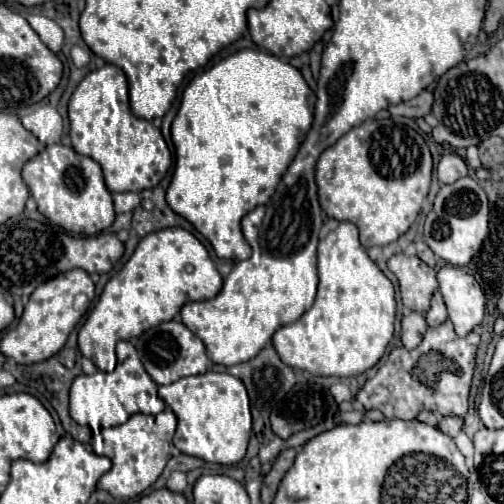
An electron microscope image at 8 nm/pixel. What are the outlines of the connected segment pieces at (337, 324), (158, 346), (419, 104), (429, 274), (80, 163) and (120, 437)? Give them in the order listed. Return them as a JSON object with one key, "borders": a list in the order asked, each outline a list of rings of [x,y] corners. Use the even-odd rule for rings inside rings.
{"borders":[[[[339,222],[317,248],[317,268],[319,268],[319,288],[311,310],[307,310],[297,322],[281,326],[273,334],[273,346],[281,360],[291,368],[307,370],[315,376],[357,376],[373,368],[387,350],[393,338],[395,324],[395,288],[391,280],[381,272],[381,268],[367,256],[359,242],[359,230],[353,222]]],[[[179,320],[163,322],[147,332],[143,332],[139,338],[133,340],[133,346],[139,352],[139,358],[149,372],[149,376],[157,384],[171,384],[183,376],[193,376],[193,374],[203,374],[209,366],[209,358],[205,354],[203,342]]],[[[425,90],[421,92],[421,96],[405,102],[405,104],[397,104],[397,106],[391,106],[389,112],[393,116],[405,116],[405,118],[423,118],[427,114],[431,114],[431,108],[433,108],[433,92],[431,90]]],[[[395,254],[387,262],[389,270],[397,276],[401,288],[401,300],[405,308],[415,312],[427,312],[431,306],[431,298],[437,292],[437,276],[431,266],[427,266],[417,256]]],[[[51,144],[43,148],[23,166],[23,180],[29,188],[30,196],[35,198],[39,212],[67,232],[95,236],[109,228],[115,220],[113,198],[105,186],[101,166],[93,158],[77,154],[69,146]]],[[[165,408],[156,416],[133,414],[125,424],[103,430],[105,456],[113,462],[113,466],[107,474],[101,476],[99,486],[121,502],[136,499],[141,492],[145,492],[161,476],[170,458],[169,448],[171,438],[175,434],[175,426],[175,414],[169,408]]]]}

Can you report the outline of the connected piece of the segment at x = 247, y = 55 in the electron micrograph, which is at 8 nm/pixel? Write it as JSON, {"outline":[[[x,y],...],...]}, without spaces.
{"outline":[[[241,50],[197,74],[183,90],[179,112],[171,124],[175,172],[167,188],[169,206],[187,218],[213,246],[219,258],[245,260],[251,248],[241,232],[241,218],[259,204],[267,204],[285,170],[295,158],[313,122],[315,94],[301,72],[277,56],[261,50]]]}

